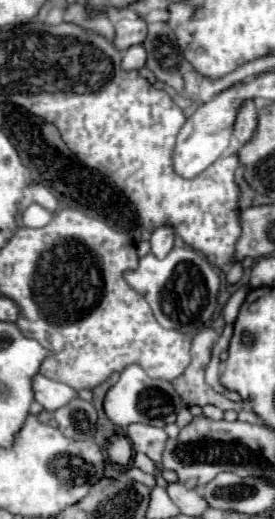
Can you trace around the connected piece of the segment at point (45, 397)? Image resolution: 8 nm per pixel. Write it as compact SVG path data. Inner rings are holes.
M36 375L34 379L34 395L40 405L44 405L46 411L56 411L62 405L68 405L72 399L78 397L78 391L74 391L70 385L48 379L44 375Z

